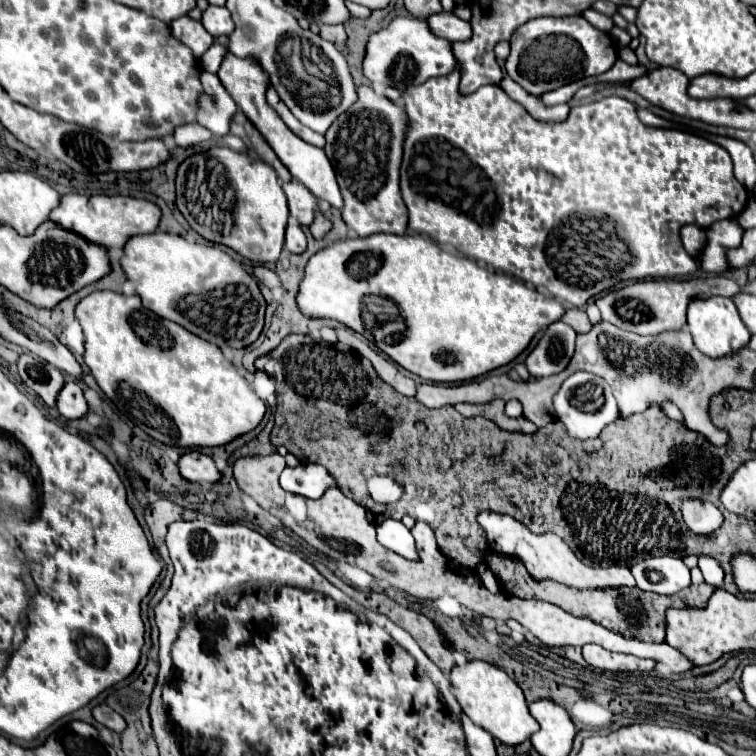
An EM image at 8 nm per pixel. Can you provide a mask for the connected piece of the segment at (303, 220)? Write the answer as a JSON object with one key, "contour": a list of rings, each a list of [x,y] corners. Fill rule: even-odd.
{"contour":[[[296,180],[286,182],[282,188],[288,198],[290,216],[298,220],[300,226],[310,226],[314,220],[314,210],[316,210],[316,198],[312,196],[312,192],[308,192],[308,188],[304,188]]]}

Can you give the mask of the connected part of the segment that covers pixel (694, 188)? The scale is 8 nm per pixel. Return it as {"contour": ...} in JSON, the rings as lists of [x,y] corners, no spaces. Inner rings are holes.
{"contour":[[[456,64],[456,68],[448,76],[432,78],[416,88],[408,88],[402,94],[404,112],[408,116],[408,128],[406,128],[404,156],[400,168],[400,190],[410,216],[408,228],[412,232],[434,238],[440,246],[452,246],[454,250],[458,250],[460,254],[476,262],[486,262],[494,270],[512,274],[514,278],[534,284],[536,288],[544,288],[550,296],[564,300],[570,306],[582,308],[582,304],[586,304],[592,296],[612,288],[616,282],[622,280],[676,278],[676,276],[696,274],[698,266],[684,252],[684,246],[680,242],[680,228],[684,224],[696,224],[706,230],[718,220],[738,216],[748,202],[746,188],[734,178],[732,160],[724,148],[700,136],[684,136],[684,132],[680,130],[644,126],[638,120],[636,106],[624,98],[612,96],[586,106],[574,106],[568,118],[562,122],[538,122],[518,102],[514,102],[500,86],[482,86],[470,96],[462,96],[458,92],[458,84],[460,84],[460,64]]]}

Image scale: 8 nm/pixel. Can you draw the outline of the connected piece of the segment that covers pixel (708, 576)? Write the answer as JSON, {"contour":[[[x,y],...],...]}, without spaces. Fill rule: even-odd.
{"contour":[[[700,556],[700,562],[698,562],[702,574],[704,574],[704,580],[708,584],[722,584],[724,582],[724,570],[720,566],[720,562],[714,558],[714,556]]]}

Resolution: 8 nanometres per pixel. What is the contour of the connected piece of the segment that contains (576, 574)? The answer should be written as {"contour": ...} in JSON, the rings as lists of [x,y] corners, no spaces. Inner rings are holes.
{"contour":[[[480,512],[477,516],[478,523],[483,527],[487,534],[487,544],[490,552],[494,554],[504,554],[508,558],[520,560],[530,576],[534,580],[550,579],[564,586],[572,586],[578,589],[603,589],[620,588],[620,586],[636,586],[634,576],[630,574],[628,568],[622,566],[586,566],[582,564],[574,552],[568,548],[568,544],[558,538],[556,534],[534,534],[530,532],[522,522],[514,520],[512,516],[496,514],[496,512]]]}

